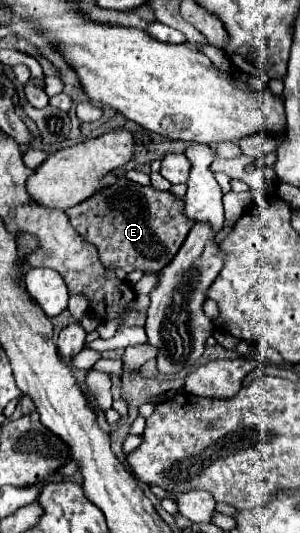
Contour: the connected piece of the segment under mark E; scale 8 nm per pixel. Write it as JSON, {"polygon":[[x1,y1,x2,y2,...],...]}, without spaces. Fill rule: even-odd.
{"polygon":[[119,178,113,186,107,186,85,202,69,208,67,216,75,230,97,246,105,268,123,268,125,272,163,270,175,258,193,226,183,216,183,200,171,192,139,186,127,178]]}

